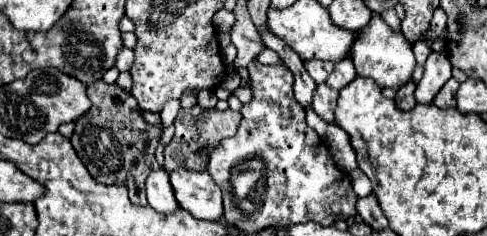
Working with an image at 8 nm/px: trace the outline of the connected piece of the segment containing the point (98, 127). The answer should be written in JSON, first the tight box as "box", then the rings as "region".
{"box":[71,79,161,205],"region":[[[103,79],[95,81],[87,87],[87,97],[91,99],[91,109],[89,113],[85,113],[83,117],[79,117],[75,121],[75,131],[71,137],[73,149],[77,151],[79,159],[83,161],[83,165],[87,167],[87,171],[99,181],[99,183],[123,183],[129,189],[129,199],[135,205],[147,205],[147,197],[145,197],[145,179],[151,171],[157,171],[159,165],[155,161],[155,149],[159,145],[159,135],[161,135],[161,127],[153,127],[149,125],[143,117],[141,117],[141,109],[135,101],[135,97],[129,91],[123,91],[119,85],[109,85]]]}

